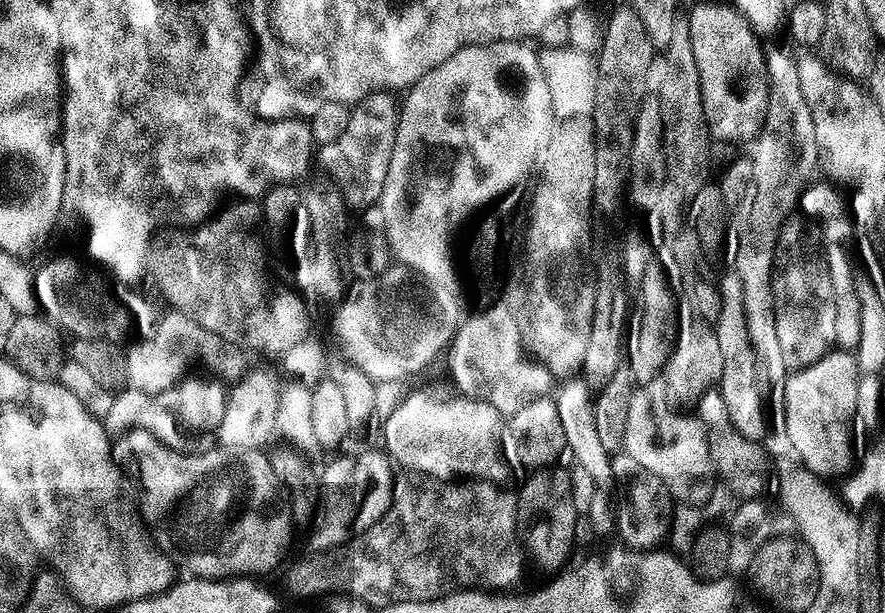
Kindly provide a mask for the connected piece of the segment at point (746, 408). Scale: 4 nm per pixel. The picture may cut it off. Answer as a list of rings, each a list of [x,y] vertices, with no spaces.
[[[735,271],[718,280],[720,297],[720,313],[716,319],[718,334],[718,350],[722,350],[722,374],[718,381],[718,390],[722,394],[722,402],[726,402],[728,421],[747,440],[759,441],[764,432],[764,400],[760,397],[762,385],[756,369],[756,355],[746,330],[746,314],[742,298],[742,282],[736,277]]]

